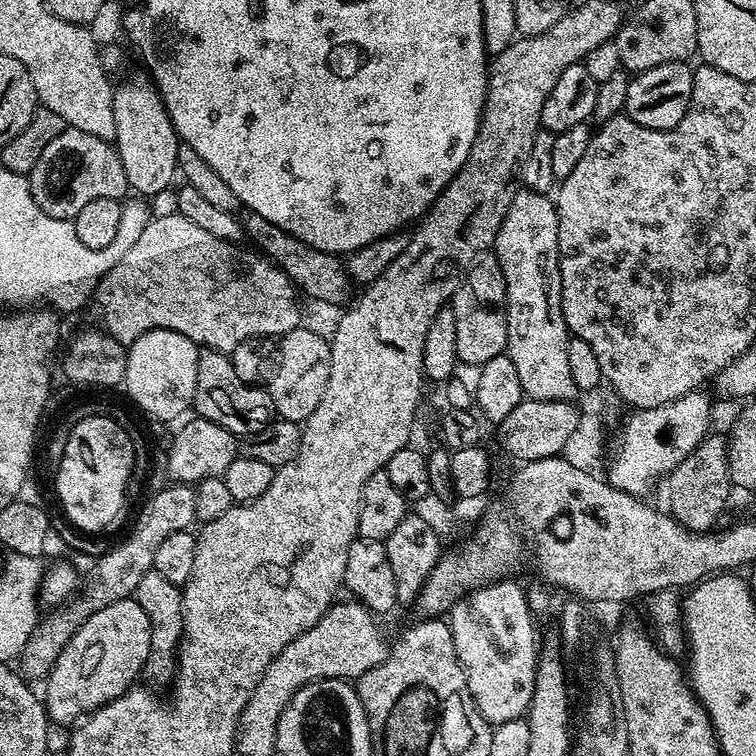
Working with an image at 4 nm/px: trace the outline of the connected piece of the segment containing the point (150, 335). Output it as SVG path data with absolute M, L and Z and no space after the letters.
M159 328L140 335L126 351L122 384L135 404L158 420L183 417L193 405L194 390L197 388L199 345L177 331Z

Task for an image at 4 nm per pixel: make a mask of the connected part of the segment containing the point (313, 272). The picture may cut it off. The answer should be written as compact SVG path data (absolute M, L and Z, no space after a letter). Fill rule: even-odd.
M249 213L246 218L243 225L247 237L251 241L254 240L257 244L255 247L290 277L303 295L305 293L314 300L328 304L341 303L340 305L343 305L351 297L351 277L348 275L345 263L335 253L314 250L312 246L299 242L293 235L286 234L281 227L274 226L261 215Z

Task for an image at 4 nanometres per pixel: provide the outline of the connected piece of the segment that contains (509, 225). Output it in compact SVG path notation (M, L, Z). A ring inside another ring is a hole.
M517 191L506 210L506 218L502 218L494 251L508 287L506 355L518 370L525 397L575 401L578 390L574 378L570 378L570 365L566 359L570 333L560 301L558 214L553 197L543 192Z

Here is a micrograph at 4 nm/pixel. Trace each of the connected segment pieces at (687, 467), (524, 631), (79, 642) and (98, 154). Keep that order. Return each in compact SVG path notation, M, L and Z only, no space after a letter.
M709 434L678 466L674 466L666 477L668 483L667 511L682 526L691 532L706 532L717 527L716 519L728 504L728 495L734 485L728 469L728 442L723 435Z
M505 578L488 584L485 588L475 588L467 596L463 596L450 609L450 623L454 634L454 650L458 654L460 664L468 674L468 689L489 725L509 724L511 720L519 720L530 706L530 698L534 698L534 678L536 677L536 657L538 655L538 639L532 611L528 608L525 589L515 584L515 579Z
M135 598L119 600L90 614L90 618L86 618L86 622L82 622L82 626L72 635L70 642L66 642L62 654L58 654L54 666L43 681L42 699L44 708L48 712L49 721L53 725L75 725L84 717L89 716L91 712L97 712L102 705L108 704L123 692L127 692L141 679L144 663L149 654L150 618L146 618L146 610L142 610L142 606L138 606Z
M69 126L65 127L62 134L58 134L58 138L54 138L54 142L50 142L50 146L46 146L46 150L42 150L42 158L38 158L38 162L34 162L34 170L28 173L27 178L30 194L34 194L34 202L38 202L38 206L42 206L42 210L46 210L46 214L50 214L50 218L58 218L59 220L73 220L78 214L78 210L82 210L82 206L87 206L89 202L94 202L94 198L114 198L123 201L130 192L126 170L122 166L122 158L117 154L115 147L109 141L95 137L94 134L84 133L80 129Z

